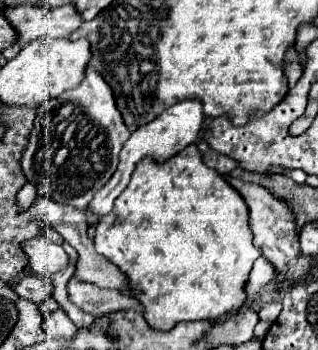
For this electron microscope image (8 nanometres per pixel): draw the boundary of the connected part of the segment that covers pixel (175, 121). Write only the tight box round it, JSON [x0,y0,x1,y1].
[89,100,203,216]

